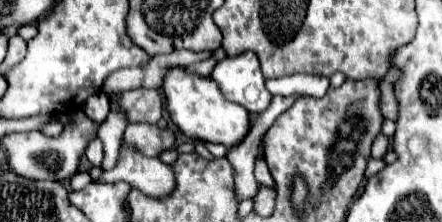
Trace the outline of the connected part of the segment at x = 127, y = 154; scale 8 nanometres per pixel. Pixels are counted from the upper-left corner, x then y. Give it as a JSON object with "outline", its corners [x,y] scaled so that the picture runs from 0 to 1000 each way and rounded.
{"outline":[[[276,667],[258,766],[235,775],[235,820],[285,811],[339,892],[380,892],[394,865],[394,766],[362,712],[330,712],[308,676]]]}

